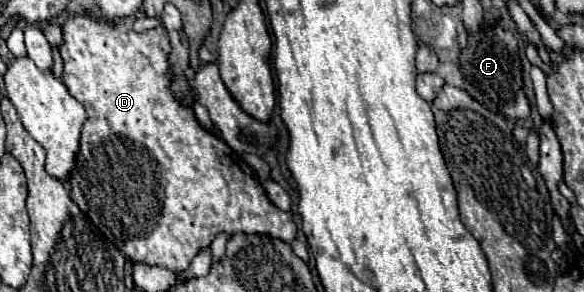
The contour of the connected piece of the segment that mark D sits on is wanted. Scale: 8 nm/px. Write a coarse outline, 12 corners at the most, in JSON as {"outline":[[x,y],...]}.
{"outline":[[63,24],[67,186],[133,262],[297,226],[171,90],[163,26]]}

